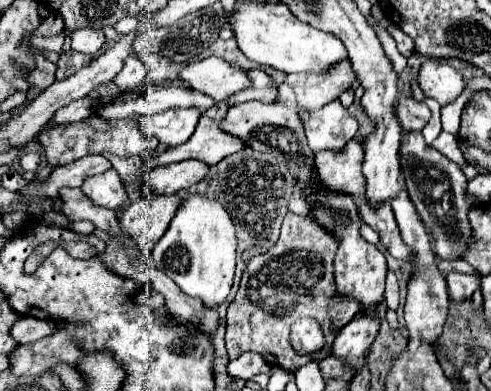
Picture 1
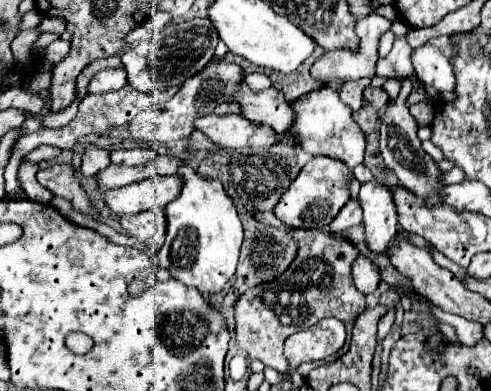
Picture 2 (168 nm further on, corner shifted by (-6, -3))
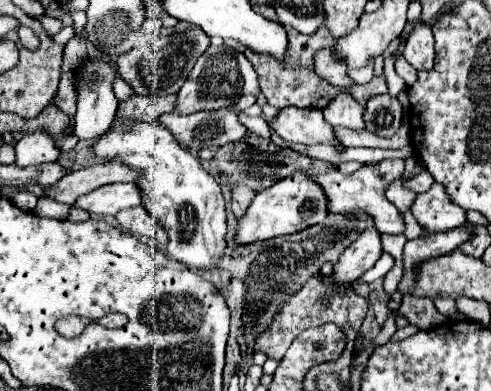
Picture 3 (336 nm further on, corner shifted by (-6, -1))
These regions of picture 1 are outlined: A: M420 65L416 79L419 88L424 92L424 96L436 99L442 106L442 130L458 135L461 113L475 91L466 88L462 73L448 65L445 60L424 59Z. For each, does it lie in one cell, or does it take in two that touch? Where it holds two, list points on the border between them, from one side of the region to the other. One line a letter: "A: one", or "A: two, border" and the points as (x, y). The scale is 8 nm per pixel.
A: two, border (465, 87), (454, 100), (442, 107)

